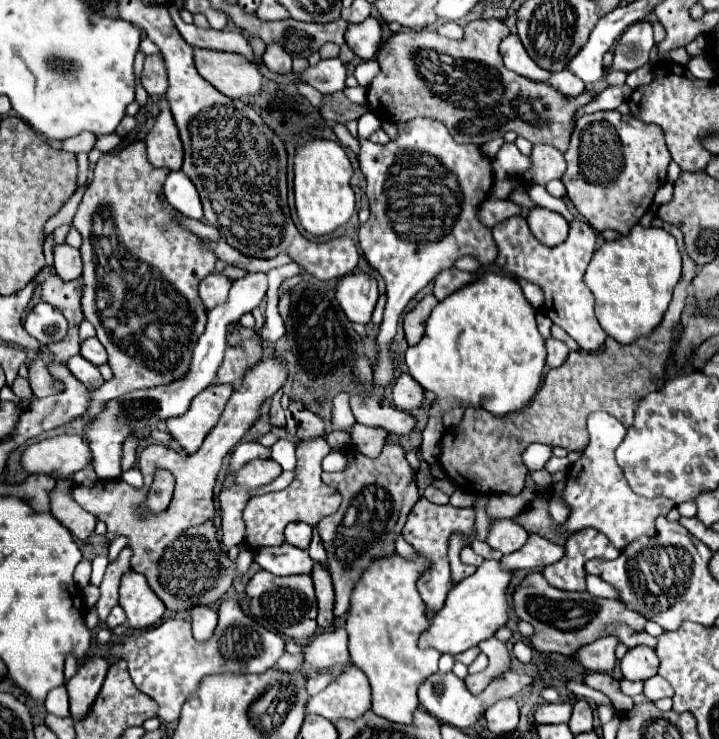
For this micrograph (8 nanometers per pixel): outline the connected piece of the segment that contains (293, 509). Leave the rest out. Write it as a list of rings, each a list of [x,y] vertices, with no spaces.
[[[314,437],[308,441],[298,441],[296,443],[296,471],[294,471],[294,481],[278,491],[278,493],[266,493],[266,495],[256,495],[248,501],[244,509],[244,521],[246,521],[246,543],[254,549],[266,547],[266,545],[280,545],[284,541],[284,527],[292,521],[304,521],[308,525],[316,525],[322,517],[332,515],[340,507],[340,493],[326,483],[322,483],[322,459],[328,455],[332,447],[326,443],[324,437]]]

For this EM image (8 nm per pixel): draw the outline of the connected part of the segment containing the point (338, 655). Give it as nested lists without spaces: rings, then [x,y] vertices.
[[[344,627],[334,631],[324,631],[312,639],[308,645],[300,645],[292,639],[286,641],[286,651],[292,655],[302,655],[302,665],[298,671],[308,679],[312,671],[330,671],[336,665],[350,661],[348,655],[348,633]]]

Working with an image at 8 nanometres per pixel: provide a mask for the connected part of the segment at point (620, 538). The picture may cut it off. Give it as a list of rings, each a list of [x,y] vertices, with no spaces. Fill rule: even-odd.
[[[602,411],[592,413],[588,417],[588,433],[590,433],[590,443],[584,449],[584,453],[580,455],[580,459],[572,465],[566,487],[560,493],[560,499],[570,509],[568,519],[564,523],[556,523],[548,515],[550,493],[544,493],[542,497],[528,503],[514,517],[514,521],[520,523],[528,533],[536,533],[536,535],[540,533],[546,539],[550,539],[552,543],[560,543],[560,545],[566,543],[566,537],[568,537],[566,533],[574,533],[584,527],[594,527],[594,529],[602,531],[618,551],[622,551],[624,547],[628,547],[628,543],[632,543],[640,535],[654,535],[656,533],[656,529],[654,529],[656,517],[668,515],[668,511],[674,507],[674,503],[664,497],[654,497],[654,499],[640,497],[628,487],[628,481],[624,479],[624,473],[620,471],[616,457],[614,457],[616,447],[624,441],[624,435],[626,435],[626,429],[618,419],[614,419],[612,415],[602,413]]]

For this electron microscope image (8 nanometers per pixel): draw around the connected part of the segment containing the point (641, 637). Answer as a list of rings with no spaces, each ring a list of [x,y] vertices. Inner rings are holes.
[[[614,623],[612,627],[608,627],[608,631],[604,635],[616,635],[620,639],[620,643],[624,643],[628,649],[636,647],[636,645],[648,645],[648,647],[656,647],[658,639],[648,635],[646,631],[632,631],[630,627],[622,625],[622,623]]]

